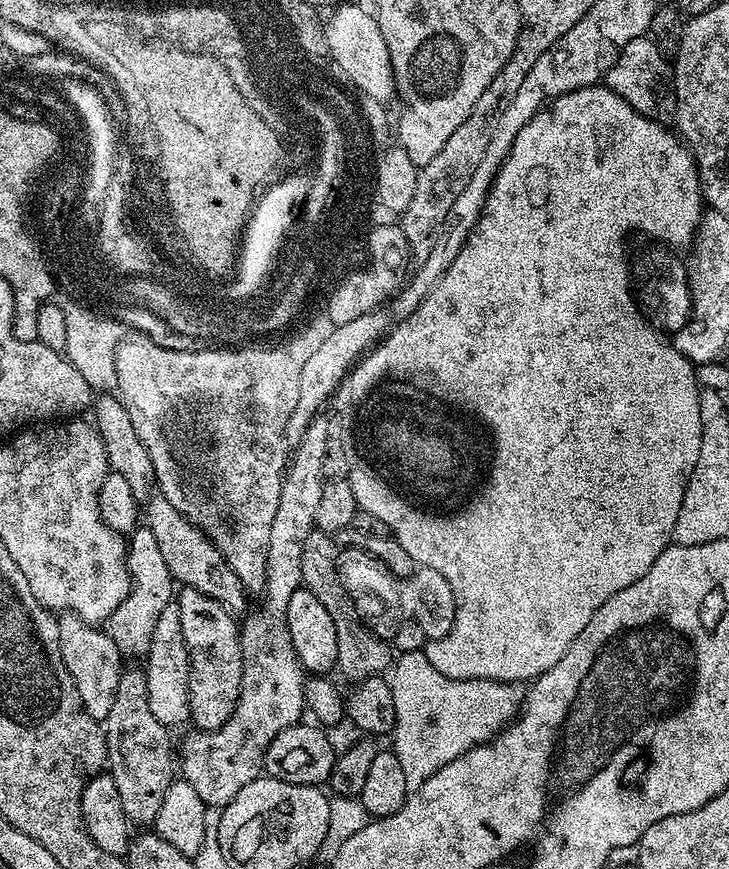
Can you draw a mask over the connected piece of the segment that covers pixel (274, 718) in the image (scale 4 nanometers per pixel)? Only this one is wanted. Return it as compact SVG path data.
M317 418L309 424L305 430L300 444L295 445L294 453L291 455L290 463L284 473L282 482L282 494L278 494L278 511L274 514L274 522L270 524L270 550L266 556L266 582L262 589L265 604L261 612L256 612L253 616L245 615L240 629L240 645L244 655L244 669L242 670L242 686L238 694L238 702L234 706L234 714L221 728L213 732L202 732L192 730L192 733L184 740L184 745L178 748L178 768L182 771L182 778L198 790L198 798L209 809L223 809L224 805L229 804L250 782L259 780L264 772L264 756L268 748L290 726L301 723L305 715L304 706L304 682L306 673L300 667L294 646L290 642L288 633L288 623L284 621L286 606L290 602L290 597L294 595L294 590L302 586L302 548L306 538L314 531L315 511L318 502L321 501L322 490L326 483L324 475L324 455L326 446L330 439L330 424L323 418Z

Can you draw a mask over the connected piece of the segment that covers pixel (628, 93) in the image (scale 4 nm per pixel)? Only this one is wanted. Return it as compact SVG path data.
M647 35L634 38L624 47L624 53L614 62L614 66L607 74L606 86L612 92L617 92L638 114L647 120L657 120L659 124L667 125L676 114L676 89L672 86L672 64L669 57L661 52L656 41Z

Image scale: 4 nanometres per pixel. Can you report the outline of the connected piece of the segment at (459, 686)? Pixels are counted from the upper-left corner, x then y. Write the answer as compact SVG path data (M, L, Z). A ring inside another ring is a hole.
M423 650L415 652L400 652L391 665L390 683L394 694L396 727L390 733L391 751L396 753L398 763L406 777L409 792L418 790L426 778L430 778L438 770L456 758L476 748L487 744L500 735L521 711L526 695L525 689L519 683L507 684L501 680L451 680L446 678L434 666L430 666L430 658L426 658Z

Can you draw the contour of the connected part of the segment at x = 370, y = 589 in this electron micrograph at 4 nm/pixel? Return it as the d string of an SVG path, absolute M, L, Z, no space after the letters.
M353 544L346 549L337 551L336 569L338 570L339 582L349 595L374 596L386 607L386 614L374 625L376 635L383 640L395 635L398 623L413 616L420 628L425 631L425 637L431 640L440 640L447 636L456 621L456 603L454 602L453 590L446 578L436 570L419 567L409 578L396 577L380 559L374 558L369 552L359 545Z

